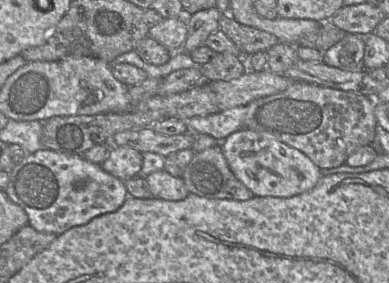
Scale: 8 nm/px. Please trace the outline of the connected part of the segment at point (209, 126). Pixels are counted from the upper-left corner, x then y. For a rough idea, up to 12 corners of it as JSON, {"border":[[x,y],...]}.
{"border":[[246,107],[187,121],[189,132],[217,143],[245,128]]}

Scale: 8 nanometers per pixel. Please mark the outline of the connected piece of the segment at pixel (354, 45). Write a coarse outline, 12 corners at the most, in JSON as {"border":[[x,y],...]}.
{"border":[[347,33],[322,62],[346,71],[364,68],[365,36]]}

